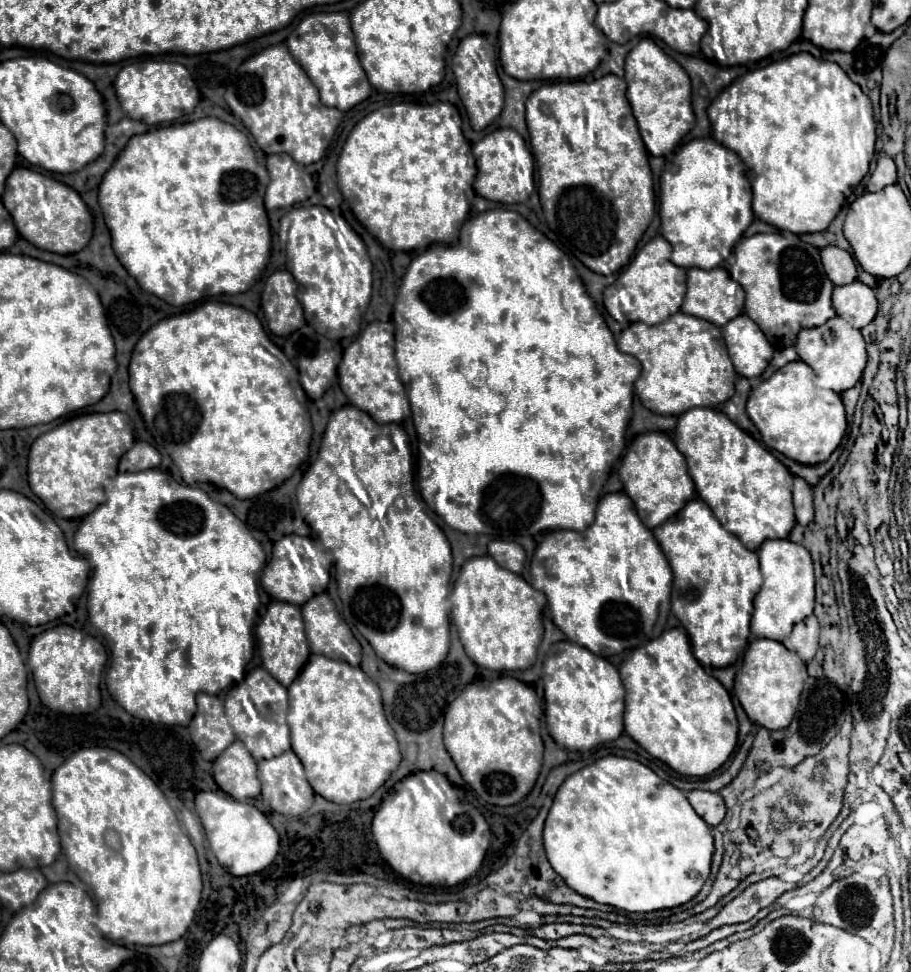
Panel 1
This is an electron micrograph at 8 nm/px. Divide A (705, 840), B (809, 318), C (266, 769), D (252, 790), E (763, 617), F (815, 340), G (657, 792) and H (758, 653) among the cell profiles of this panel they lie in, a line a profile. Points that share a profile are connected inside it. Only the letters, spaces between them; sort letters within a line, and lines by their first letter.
A G
B
C
D
E
F
H

